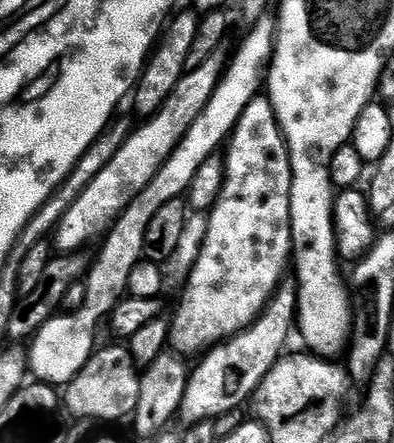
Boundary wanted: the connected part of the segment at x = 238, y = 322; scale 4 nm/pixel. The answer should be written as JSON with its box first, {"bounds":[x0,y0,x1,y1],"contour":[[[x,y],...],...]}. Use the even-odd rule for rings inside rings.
{"bounds":[171,94,293,353],"contour":[[[261,94],[243,110],[228,141],[225,187],[208,213],[209,233],[201,244],[201,257],[189,272],[185,293],[177,304],[177,313],[171,316],[171,348],[174,353],[204,353],[230,336],[245,331],[269,307],[270,300],[282,287],[285,267],[290,267],[293,256],[291,230],[291,158],[285,135],[277,121],[271,102]]]}

